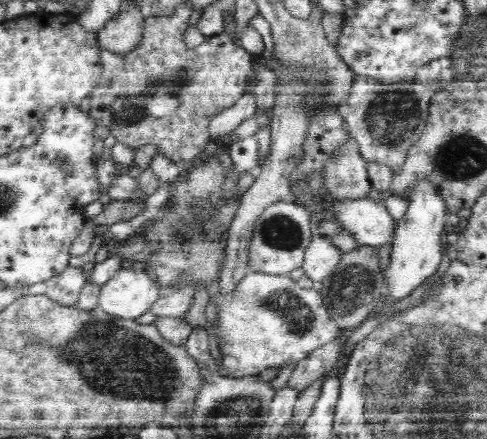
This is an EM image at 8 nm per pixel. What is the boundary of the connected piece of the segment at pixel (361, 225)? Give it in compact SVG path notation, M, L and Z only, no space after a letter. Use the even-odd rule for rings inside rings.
M370 198L332 200L328 207L331 217L352 233L359 244L376 247L392 244L396 223L384 202Z

